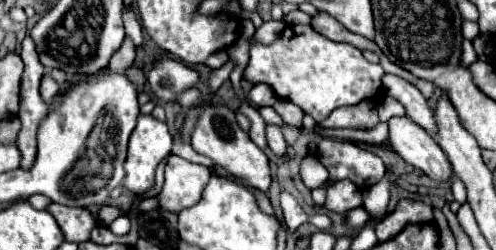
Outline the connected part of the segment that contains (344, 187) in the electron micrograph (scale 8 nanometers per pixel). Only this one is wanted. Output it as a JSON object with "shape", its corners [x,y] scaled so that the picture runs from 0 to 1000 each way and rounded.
{"shape":[[[690,716],[690,724],[673,724],[661,748],[661,788],[657,788],[661,844],[698,852],[698,844],[726,828],[726,820],[730,820],[730,772],[710,724]]]}

